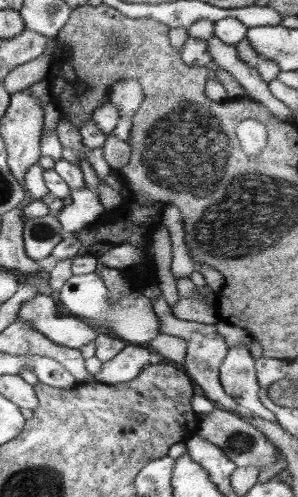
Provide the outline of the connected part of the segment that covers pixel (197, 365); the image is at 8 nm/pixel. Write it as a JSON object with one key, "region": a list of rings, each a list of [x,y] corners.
{"region":[[[163,297],[152,300],[152,307],[157,313],[157,319],[161,323],[161,333],[169,334],[175,337],[183,338],[187,343],[186,358],[184,359],[186,376],[195,384],[203,389],[203,395],[215,403],[217,408],[223,408],[235,414],[243,414],[245,416],[254,415],[250,410],[240,408],[235,399],[225,393],[223,386],[220,384],[219,368],[227,355],[228,348],[225,338],[217,333],[215,325],[202,324],[199,322],[189,322],[175,318],[170,307]]]}

